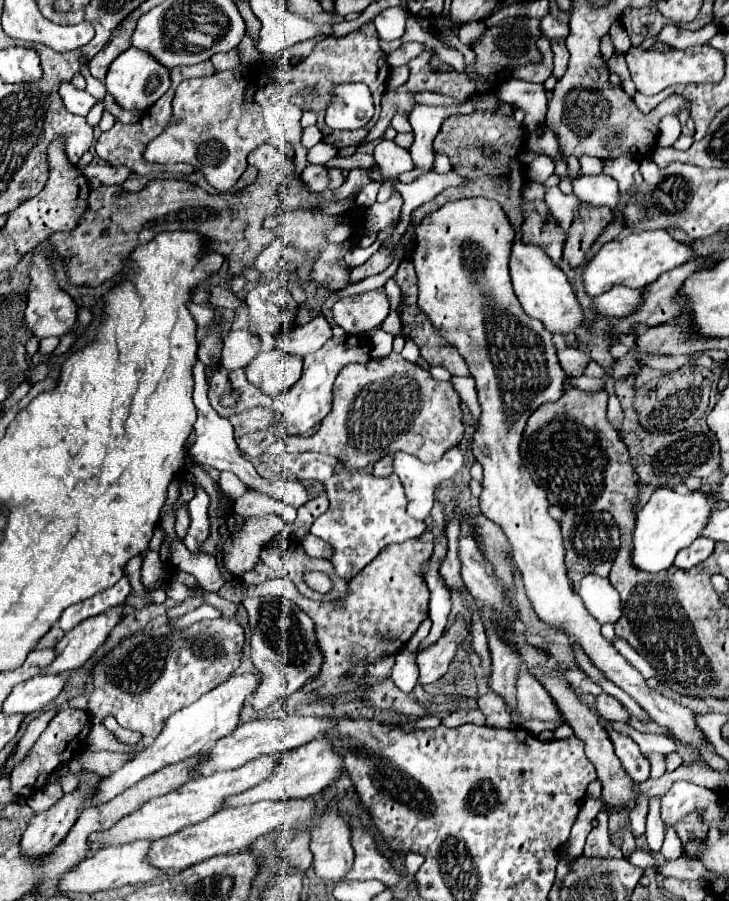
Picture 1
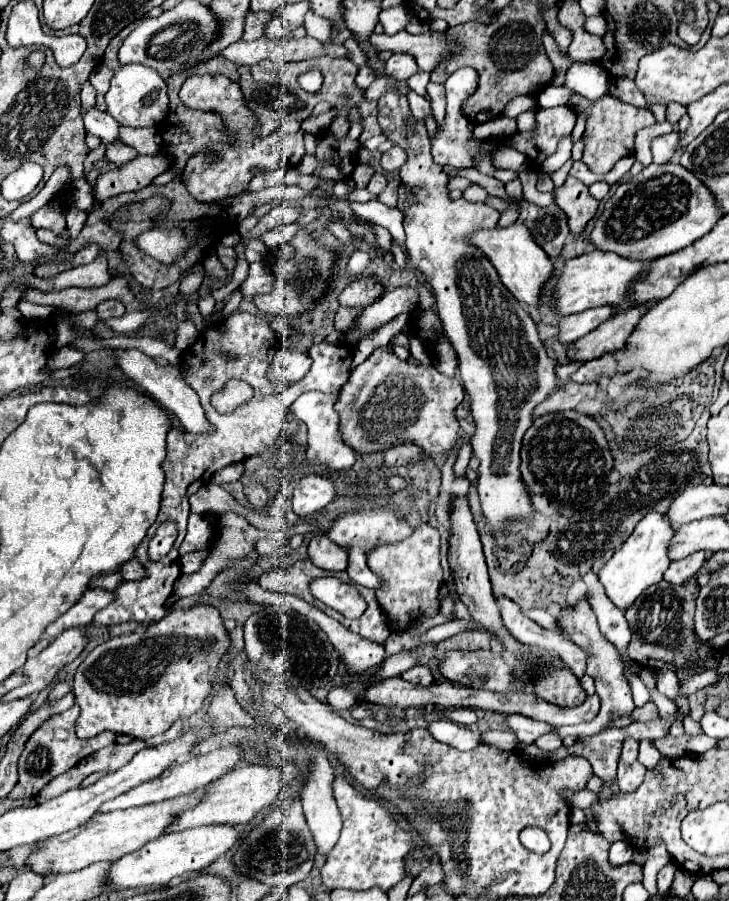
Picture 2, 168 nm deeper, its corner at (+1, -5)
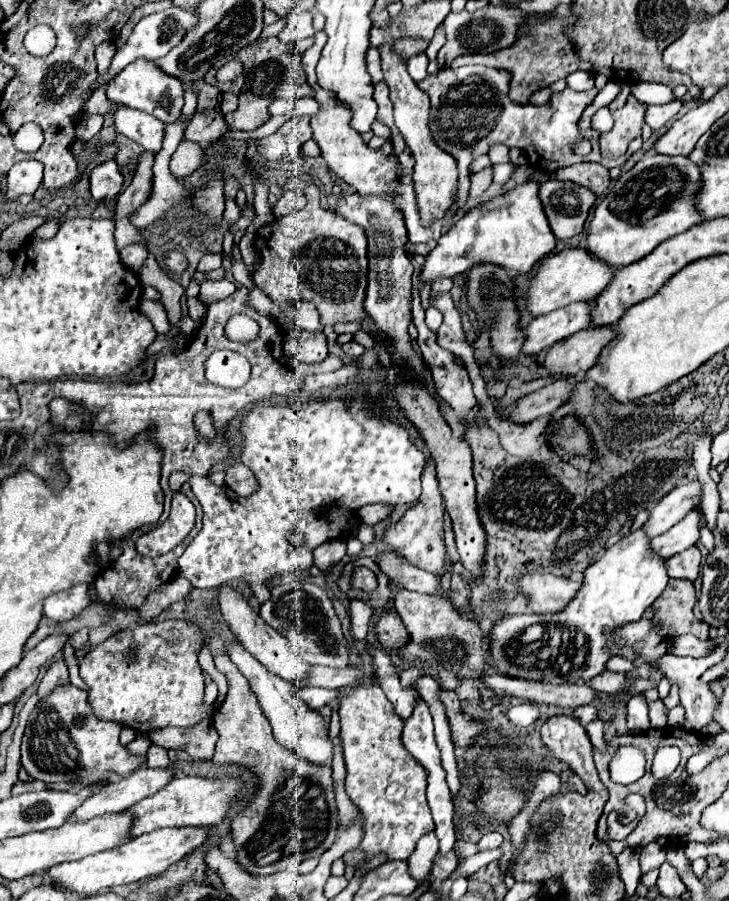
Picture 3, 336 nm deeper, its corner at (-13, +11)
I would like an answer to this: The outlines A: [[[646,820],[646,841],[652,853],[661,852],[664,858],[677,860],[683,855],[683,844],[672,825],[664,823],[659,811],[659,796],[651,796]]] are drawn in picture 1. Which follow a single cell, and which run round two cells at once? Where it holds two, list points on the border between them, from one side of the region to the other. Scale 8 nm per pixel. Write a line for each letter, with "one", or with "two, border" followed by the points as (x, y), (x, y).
A: two, border (666, 823), (663, 837), (660, 851)

